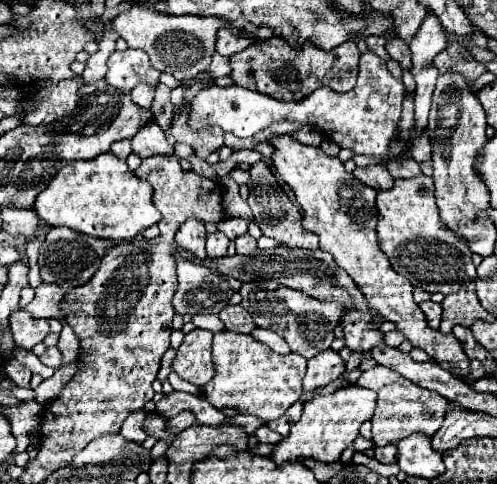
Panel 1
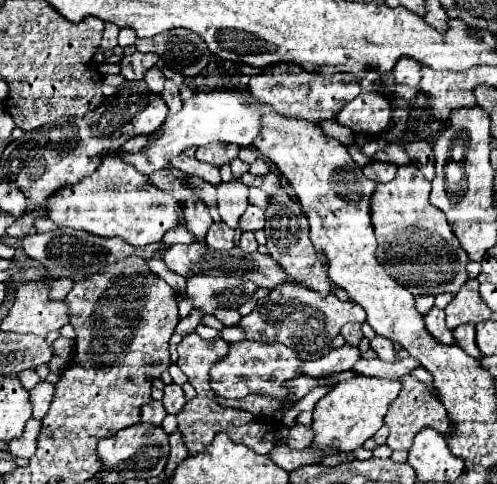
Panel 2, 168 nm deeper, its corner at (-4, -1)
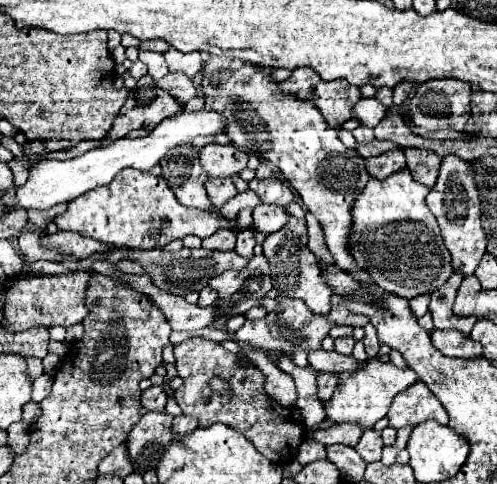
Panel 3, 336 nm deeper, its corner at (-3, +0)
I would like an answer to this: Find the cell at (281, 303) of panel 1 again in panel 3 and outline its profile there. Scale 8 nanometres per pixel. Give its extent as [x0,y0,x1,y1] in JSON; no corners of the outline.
[233,294,369,366]

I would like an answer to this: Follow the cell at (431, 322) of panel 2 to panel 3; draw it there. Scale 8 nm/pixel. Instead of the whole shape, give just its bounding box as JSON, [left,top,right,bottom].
[431,330,481,358]

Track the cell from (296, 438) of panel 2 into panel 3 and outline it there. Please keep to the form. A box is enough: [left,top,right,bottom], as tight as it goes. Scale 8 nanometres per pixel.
[305,424,363,446]

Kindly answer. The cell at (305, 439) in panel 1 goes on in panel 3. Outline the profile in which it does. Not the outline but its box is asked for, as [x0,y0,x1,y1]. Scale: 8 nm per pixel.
[325,358,417,430]

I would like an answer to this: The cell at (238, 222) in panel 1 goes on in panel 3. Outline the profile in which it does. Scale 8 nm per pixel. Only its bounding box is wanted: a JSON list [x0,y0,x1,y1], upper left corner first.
[253,204,287,234]

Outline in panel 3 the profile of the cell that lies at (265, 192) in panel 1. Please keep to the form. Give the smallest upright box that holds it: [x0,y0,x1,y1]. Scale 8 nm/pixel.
[263,220,331,314]

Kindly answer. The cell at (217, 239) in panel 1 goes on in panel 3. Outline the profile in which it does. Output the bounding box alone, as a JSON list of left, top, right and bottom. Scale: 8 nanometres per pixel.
[203,228,235,250]

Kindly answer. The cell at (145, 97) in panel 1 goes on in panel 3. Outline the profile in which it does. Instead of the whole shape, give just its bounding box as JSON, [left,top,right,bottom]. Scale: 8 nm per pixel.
[139,52,169,82]

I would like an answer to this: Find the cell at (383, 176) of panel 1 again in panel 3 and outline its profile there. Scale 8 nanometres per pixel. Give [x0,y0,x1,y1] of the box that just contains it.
[365,150,405,178]

